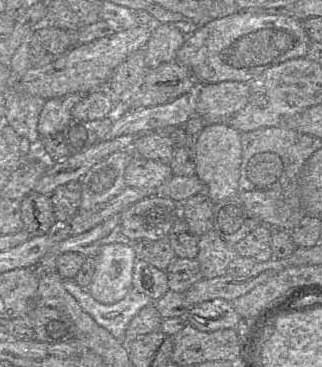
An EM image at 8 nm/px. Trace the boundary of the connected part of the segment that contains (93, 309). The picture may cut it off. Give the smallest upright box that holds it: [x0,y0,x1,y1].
[63,279,155,341]

